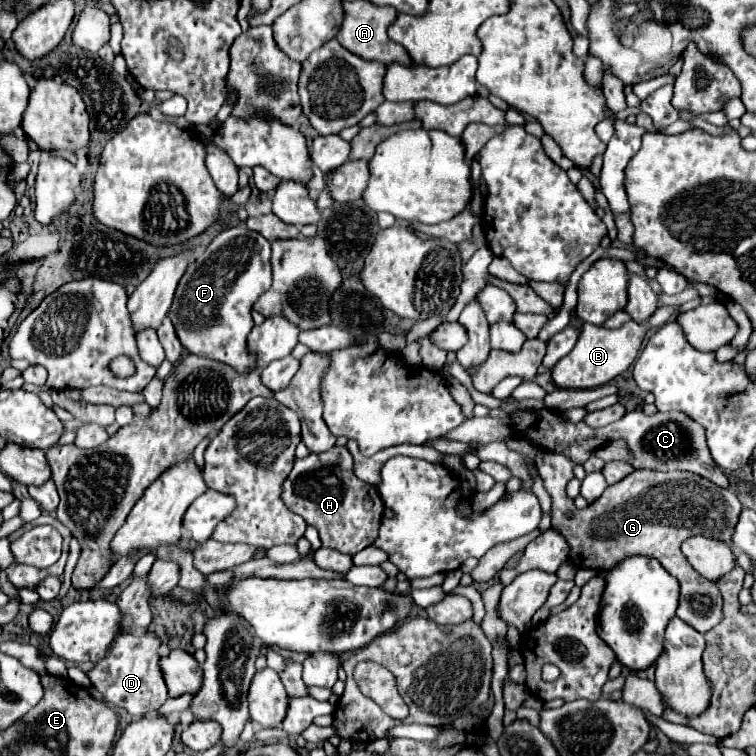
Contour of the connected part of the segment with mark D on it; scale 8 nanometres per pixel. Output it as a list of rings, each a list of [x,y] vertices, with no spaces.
[[[146,632],[142,636],[120,634],[116,638],[116,644],[108,648],[108,656],[104,656],[104,660],[98,660],[94,668],[88,672],[92,686],[102,692],[104,700],[110,706],[124,708],[134,718],[154,714],[168,700],[168,688],[160,672],[160,644],[162,640],[154,632]]]

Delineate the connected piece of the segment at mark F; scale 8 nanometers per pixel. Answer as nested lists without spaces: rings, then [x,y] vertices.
[[[234,226],[220,232],[190,266],[178,284],[170,318],[182,346],[202,358],[224,362],[238,372],[248,372],[256,360],[248,356],[248,332],[252,330],[252,306],[270,288],[270,242],[250,232],[246,226]]]

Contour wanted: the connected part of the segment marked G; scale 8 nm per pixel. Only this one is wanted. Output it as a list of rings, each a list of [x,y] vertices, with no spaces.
[[[537,452],[536,466],[538,474],[544,482],[546,492],[552,496],[552,528],[556,532],[562,532],[562,536],[570,544],[570,560],[580,568],[592,568],[592,570],[612,570],[618,562],[622,562],[628,556],[650,556],[656,558],[672,576],[680,582],[680,606],[678,606],[678,618],[690,624],[700,634],[706,634],[722,620],[722,596],[714,582],[700,576],[684,558],[680,552],[680,544],[698,534],[728,534],[728,542],[732,538],[732,532],[738,524],[738,516],[742,512],[742,504],[736,498],[736,494],[728,488],[720,488],[712,484],[710,480],[704,480],[702,476],[696,476],[692,472],[652,472],[638,468],[624,480],[608,486],[602,494],[602,498],[594,500],[582,510],[576,510],[574,502],[566,496],[566,486],[574,477],[574,464],[569,458],[560,456],[558,452]]]

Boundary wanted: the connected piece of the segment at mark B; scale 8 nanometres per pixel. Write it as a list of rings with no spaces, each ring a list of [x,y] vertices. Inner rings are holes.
[[[664,306],[664,308],[658,308],[654,312],[654,316],[646,322],[646,324],[636,324],[636,322],[626,322],[624,326],[620,328],[598,328],[598,326],[592,326],[592,324],[584,324],[580,336],[578,336],[578,342],[576,346],[572,348],[572,352],[568,356],[564,356],[554,368],[552,368],[552,378],[554,382],[560,386],[560,388],[574,388],[574,390],[586,390],[586,388],[596,388],[596,386],[602,386],[606,382],[610,382],[612,378],[620,376],[622,372],[626,372],[632,362],[636,360],[638,352],[640,352],[640,346],[646,338],[646,332],[654,332],[658,330],[660,326],[664,326],[672,314],[676,312],[674,306]]]

